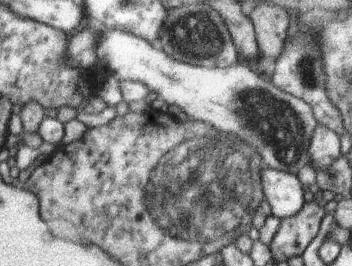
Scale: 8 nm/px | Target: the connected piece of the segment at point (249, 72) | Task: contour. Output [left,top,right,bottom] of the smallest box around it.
[95,27,317,175]

